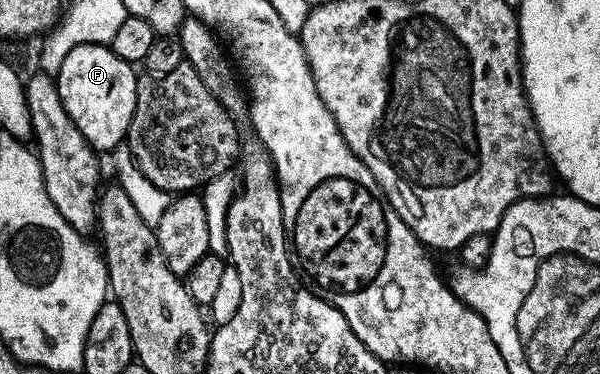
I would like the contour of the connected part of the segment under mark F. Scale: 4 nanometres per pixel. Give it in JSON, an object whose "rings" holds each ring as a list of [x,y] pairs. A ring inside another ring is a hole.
{"rings":[[[97,42],[96,44],[80,44],[64,56],[64,64],[60,64],[56,75],[60,100],[64,104],[64,112],[80,128],[84,140],[93,146],[95,151],[114,150],[126,141],[126,133],[132,124],[132,112],[136,112],[136,92],[138,91],[139,75],[134,74],[135,67],[129,62],[120,60],[116,52],[112,52],[109,45]]]}

